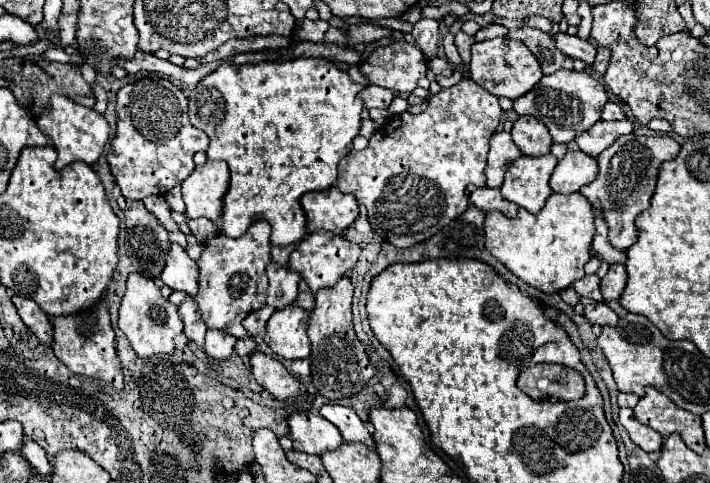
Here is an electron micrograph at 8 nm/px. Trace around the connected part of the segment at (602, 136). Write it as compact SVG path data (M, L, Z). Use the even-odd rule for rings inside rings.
M620 119L620 121L598 121L594 123L590 129L586 129L584 133L576 135L576 143L578 147L592 155L598 157L600 151L608 149L620 135L628 135L632 133L634 123L630 119Z

